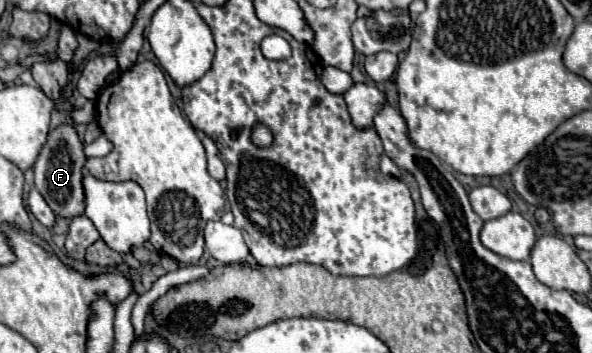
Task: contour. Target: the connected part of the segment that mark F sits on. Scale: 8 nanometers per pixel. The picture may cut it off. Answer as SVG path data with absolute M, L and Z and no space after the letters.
M58 125L48 133L48 141L34 163L34 181L36 189L42 193L42 197L58 217L78 217L84 213L82 173L86 159L88 157L84 153L84 143L78 137L74 125Z

